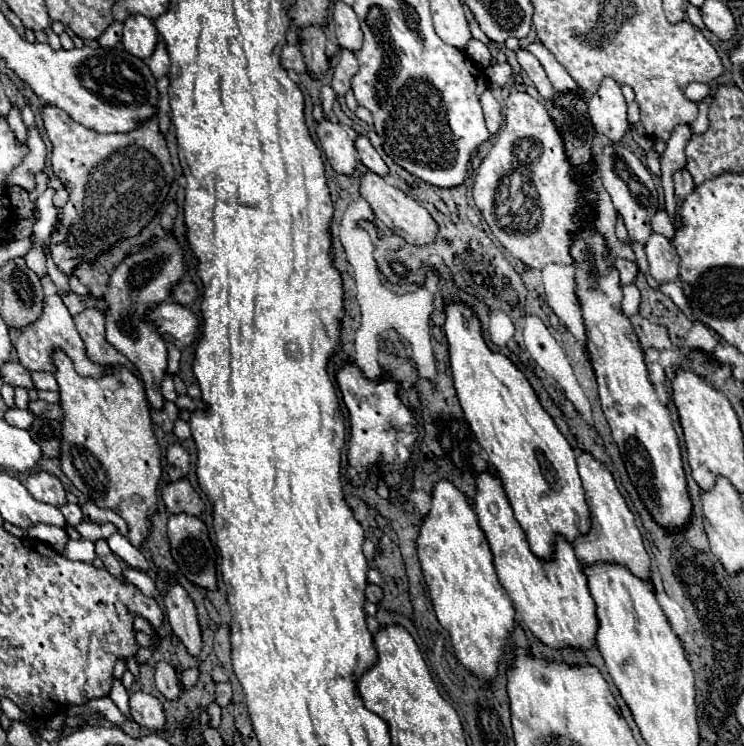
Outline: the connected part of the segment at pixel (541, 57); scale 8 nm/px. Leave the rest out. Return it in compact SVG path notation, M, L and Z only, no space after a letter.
M540 41L532 43L532 45L528 47L528 51L540 61L540 65L544 67L548 79L552 81L552 85L554 85L558 91L576 91L576 93L580 93L582 99L586 99L586 95L578 89L578 85L574 83L574 79L566 73L566 69L554 59L554 55L552 55Z

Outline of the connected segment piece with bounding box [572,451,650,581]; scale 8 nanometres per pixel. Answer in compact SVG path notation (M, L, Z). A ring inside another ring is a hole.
M582 451L578 457L578 473L582 477L582 487L586 491L586 501L590 507L590 529L584 535L578 535L572 541L574 553L582 563L618 563L628 567L636 577L648 581L650 579L650 559L642 545L642 535L636 527L636 519L632 511L628 509L624 497L620 495L616 481L612 473L606 469L604 463L600 463L592 453Z

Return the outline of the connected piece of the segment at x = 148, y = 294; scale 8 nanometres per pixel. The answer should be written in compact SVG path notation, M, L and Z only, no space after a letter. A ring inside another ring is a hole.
M168 233L166 237L156 237L148 243L148 247L140 251L132 251L112 273L108 291L104 293L108 301L106 317L106 339L112 343L120 353L124 353L140 371L146 397L152 409L162 411L164 409L164 397L162 397L162 379L166 375L166 345L162 337L156 333L156 327L152 323L140 321L140 315L146 307L154 307L160 301L166 301L172 293L172 285L184 275L184 259L182 249L178 241Z

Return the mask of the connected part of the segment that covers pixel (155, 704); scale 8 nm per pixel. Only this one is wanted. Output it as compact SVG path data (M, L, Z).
M140 691L130 695L130 715L138 725L144 725L148 729L162 729L164 725L162 703L156 697Z

